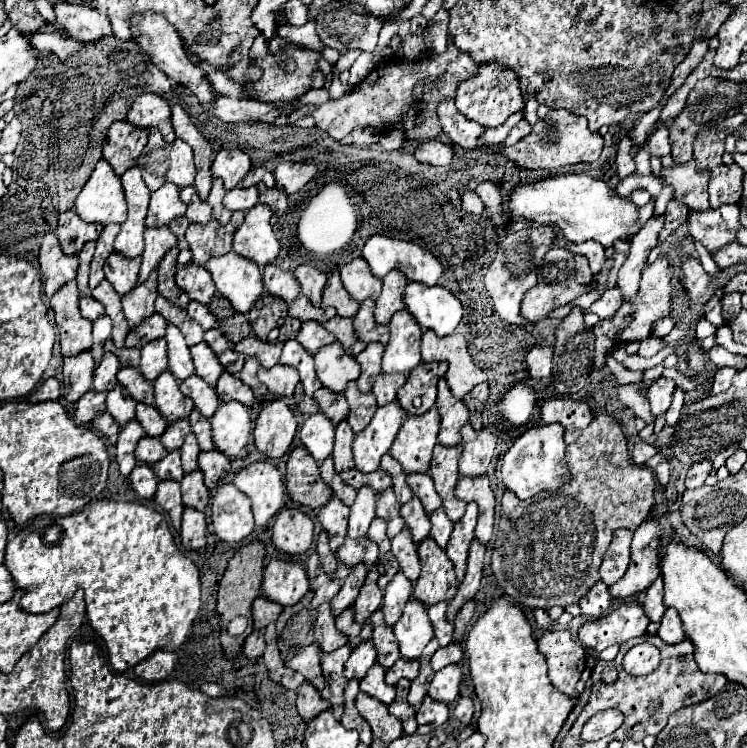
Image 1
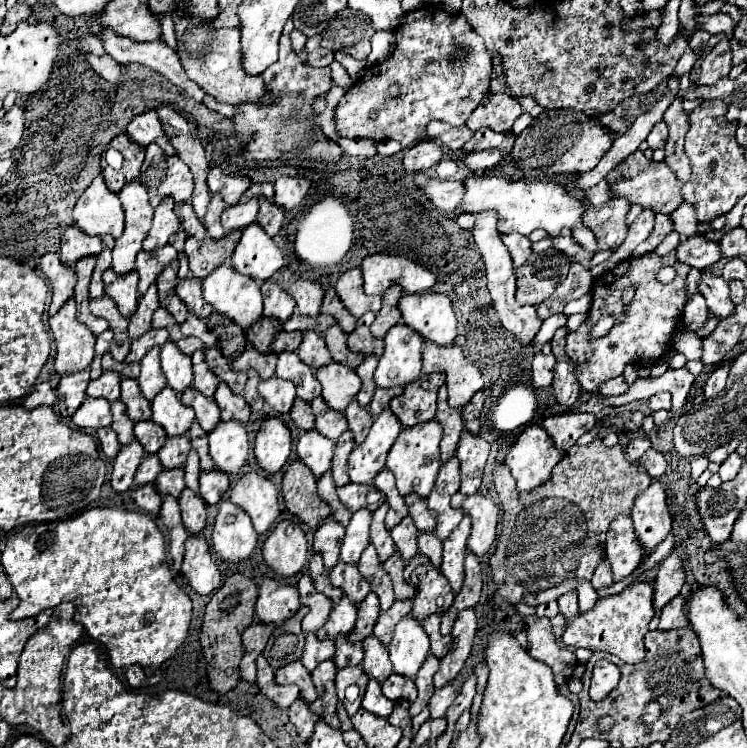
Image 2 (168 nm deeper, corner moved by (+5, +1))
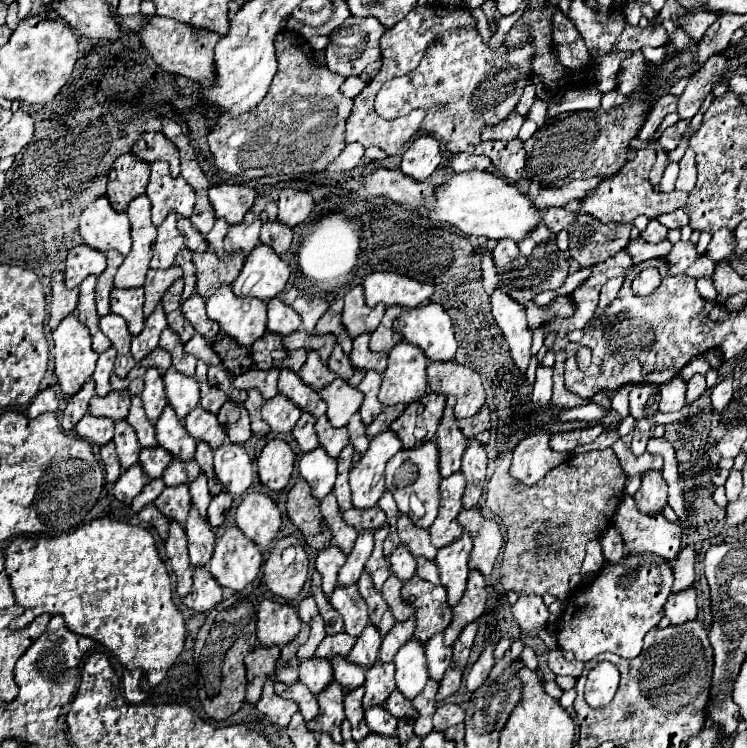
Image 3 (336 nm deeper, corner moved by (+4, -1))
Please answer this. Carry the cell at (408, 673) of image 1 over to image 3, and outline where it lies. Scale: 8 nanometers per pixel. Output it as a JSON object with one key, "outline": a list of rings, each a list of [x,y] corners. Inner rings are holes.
{"outline":[[[394,690],[390,694],[390,698],[386,700],[386,710],[394,716],[394,718],[410,718],[410,720],[416,720],[418,718],[418,712],[412,708],[412,702],[406,700],[398,690]]]}

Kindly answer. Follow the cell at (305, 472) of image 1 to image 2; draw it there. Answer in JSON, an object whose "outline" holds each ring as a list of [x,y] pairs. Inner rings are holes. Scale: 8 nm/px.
{"outline":[[[301,460],[289,462],[283,474],[283,498],[287,510],[313,530],[331,514],[329,504],[317,494],[313,472]]]}

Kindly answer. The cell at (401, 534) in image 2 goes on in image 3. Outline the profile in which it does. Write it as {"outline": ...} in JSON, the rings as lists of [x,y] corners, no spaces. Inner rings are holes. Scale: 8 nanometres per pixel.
{"outline":[[[398,546],[396,552],[390,556],[390,572],[392,572],[392,576],[396,576],[402,582],[410,580],[416,574],[416,558],[410,556],[410,552],[406,552],[406,548]]]}

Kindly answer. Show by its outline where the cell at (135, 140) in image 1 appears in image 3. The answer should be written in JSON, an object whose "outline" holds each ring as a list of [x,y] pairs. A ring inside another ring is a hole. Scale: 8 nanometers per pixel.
{"outline":[[[122,154],[114,162],[116,178],[108,182],[108,200],[116,212],[124,212],[126,204],[134,200],[134,196],[142,196],[146,192],[146,184],[150,178],[150,164],[138,160],[134,154]]]}

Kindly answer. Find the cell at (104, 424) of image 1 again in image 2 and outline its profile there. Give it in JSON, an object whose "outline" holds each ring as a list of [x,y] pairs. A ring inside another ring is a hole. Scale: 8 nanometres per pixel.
{"outline":[[[107,426],[107,428],[97,430],[97,438],[99,438],[99,444],[101,444],[105,456],[113,460],[117,456],[117,450],[121,448],[121,444],[117,442],[117,434],[113,434],[111,426]]]}

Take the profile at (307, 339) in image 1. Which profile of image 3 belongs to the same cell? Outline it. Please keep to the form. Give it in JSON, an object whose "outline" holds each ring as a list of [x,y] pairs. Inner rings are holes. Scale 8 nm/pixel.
{"outline":[[[310,352],[308,354],[308,360],[302,366],[302,370],[298,372],[298,376],[300,376],[302,382],[306,382],[316,392],[326,388],[326,384],[330,384],[334,380],[334,372],[330,372],[326,368],[326,364],[318,358],[318,352]]]}

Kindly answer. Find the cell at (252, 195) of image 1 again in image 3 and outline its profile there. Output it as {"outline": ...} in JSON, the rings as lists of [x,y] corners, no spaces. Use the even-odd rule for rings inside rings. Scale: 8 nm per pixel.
{"outline":[[[256,218],[252,224],[236,224],[230,226],[228,236],[224,238],[224,248],[226,254],[234,254],[234,252],[244,252],[248,254],[254,246],[260,244],[258,240],[258,232],[260,232],[260,220]]]}

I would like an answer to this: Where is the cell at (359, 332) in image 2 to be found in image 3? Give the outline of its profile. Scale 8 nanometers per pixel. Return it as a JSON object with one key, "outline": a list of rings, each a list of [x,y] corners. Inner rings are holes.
{"outline":[[[362,334],[354,340],[354,348],[352,348],[352,354],[350,354],[350,362],[356,370],[376,370],[376,372],[384,372],[386,370],[386,364],[388,364],[388,354],[378,354],[378,352],[372,352],[368,348],[368,340],[370,340],[370,334]]]}

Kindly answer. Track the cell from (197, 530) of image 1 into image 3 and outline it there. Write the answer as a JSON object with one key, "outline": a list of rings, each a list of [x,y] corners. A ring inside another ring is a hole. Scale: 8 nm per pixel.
{"outline":[[[196,568],[194,570],[194,586],[192,592],[184,598],[184,604],[196,612],[208,612],[216,608],[224,600],[222,588],[206,568]]]}

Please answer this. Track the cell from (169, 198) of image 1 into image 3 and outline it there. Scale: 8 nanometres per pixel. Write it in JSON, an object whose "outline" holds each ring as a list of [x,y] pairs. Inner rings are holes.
{"outline":[[[170,212],[166,220],[162,222],[162,226],[158,228],[158,240],[154,244],[154,258],[150,262],[152,268],[160,268],[160,270],[170,268],[176,260],[176,254],[184,248],[184,236],[178,232],[176,220],[178,220],[178,214]]]}

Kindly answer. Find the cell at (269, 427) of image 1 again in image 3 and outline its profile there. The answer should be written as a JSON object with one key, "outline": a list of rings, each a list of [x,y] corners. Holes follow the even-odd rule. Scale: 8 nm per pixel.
{"outline":[[[280,438],[270,440],[258,458],[260,482],[270,490],[280,492],[288,486],[292,468],[294,468],[292,448]]]}

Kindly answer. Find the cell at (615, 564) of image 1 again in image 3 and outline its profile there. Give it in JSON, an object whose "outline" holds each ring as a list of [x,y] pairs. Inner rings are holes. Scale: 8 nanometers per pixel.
{"outline":[[[624,496],[620,508],[614,516],[614,524],[618,526],[618,530],[624,536],[626,554],[656,554],[666,560],[674,560],[682,548],[682,530],[684,528],[680,524],[666,520],[662,514],[660,516],[640,514],[634,504],[634,498],[630,498],[630,496]]]}

